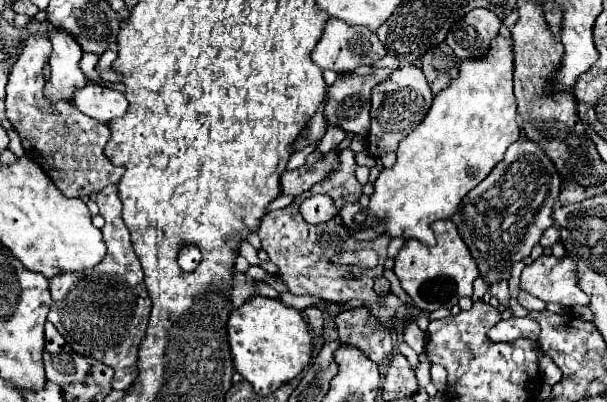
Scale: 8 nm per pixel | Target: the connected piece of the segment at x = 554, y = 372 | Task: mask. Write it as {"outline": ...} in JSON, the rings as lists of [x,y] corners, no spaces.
{"outline":[[[539,352],[539,368],[543,372],[543,380],[547,384],[557,384],[561,380],[561,370],[553,364],[553,360],[549,360],[549,356],[545,356],[545,352]]]}

